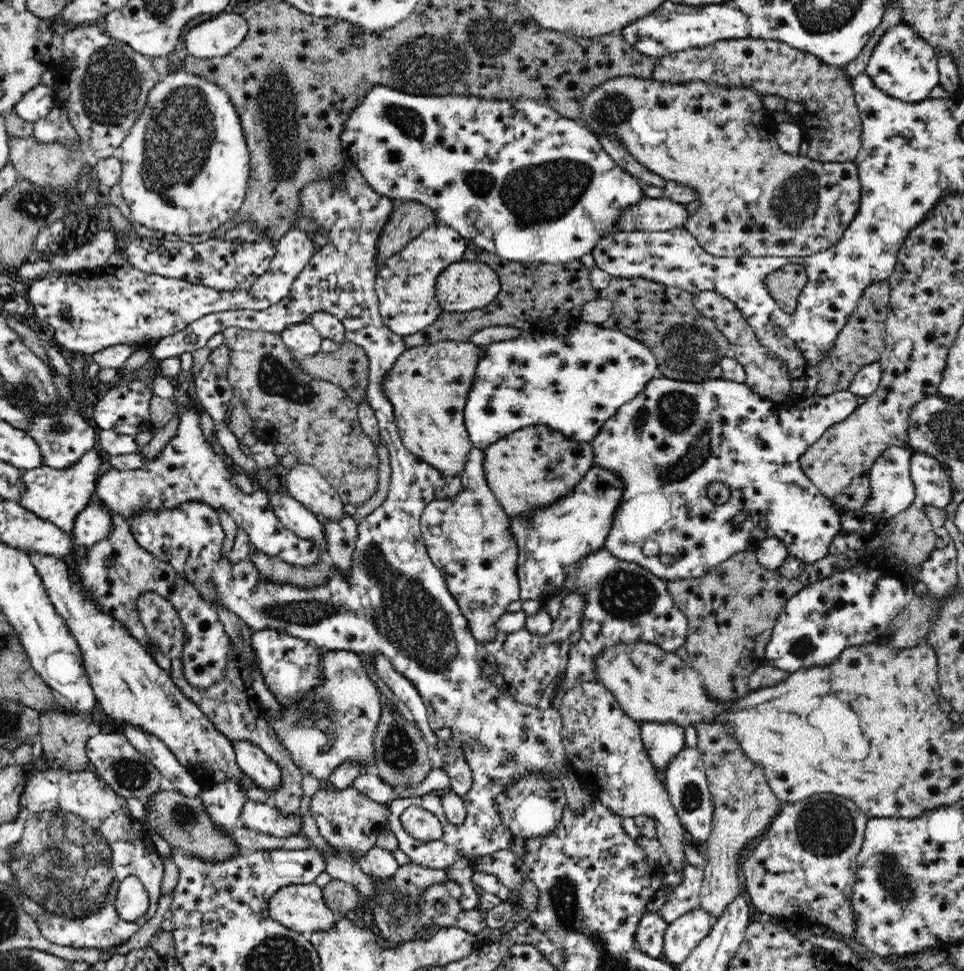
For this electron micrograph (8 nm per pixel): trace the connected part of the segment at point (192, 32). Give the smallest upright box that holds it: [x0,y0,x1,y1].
[184,13,247,59]

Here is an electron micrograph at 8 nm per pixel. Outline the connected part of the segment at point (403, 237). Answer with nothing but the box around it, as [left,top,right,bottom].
[377,201,436,269]

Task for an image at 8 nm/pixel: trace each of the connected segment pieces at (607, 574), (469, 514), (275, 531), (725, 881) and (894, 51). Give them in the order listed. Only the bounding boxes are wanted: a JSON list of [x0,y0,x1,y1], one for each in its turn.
[[556,549,687,693],[421,448,520,645],[95,390,323,566],[694,720,783,921],[864,22,938,103]]

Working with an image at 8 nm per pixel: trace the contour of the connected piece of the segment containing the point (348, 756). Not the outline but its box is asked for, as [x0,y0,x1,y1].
[270,650,383,782]

